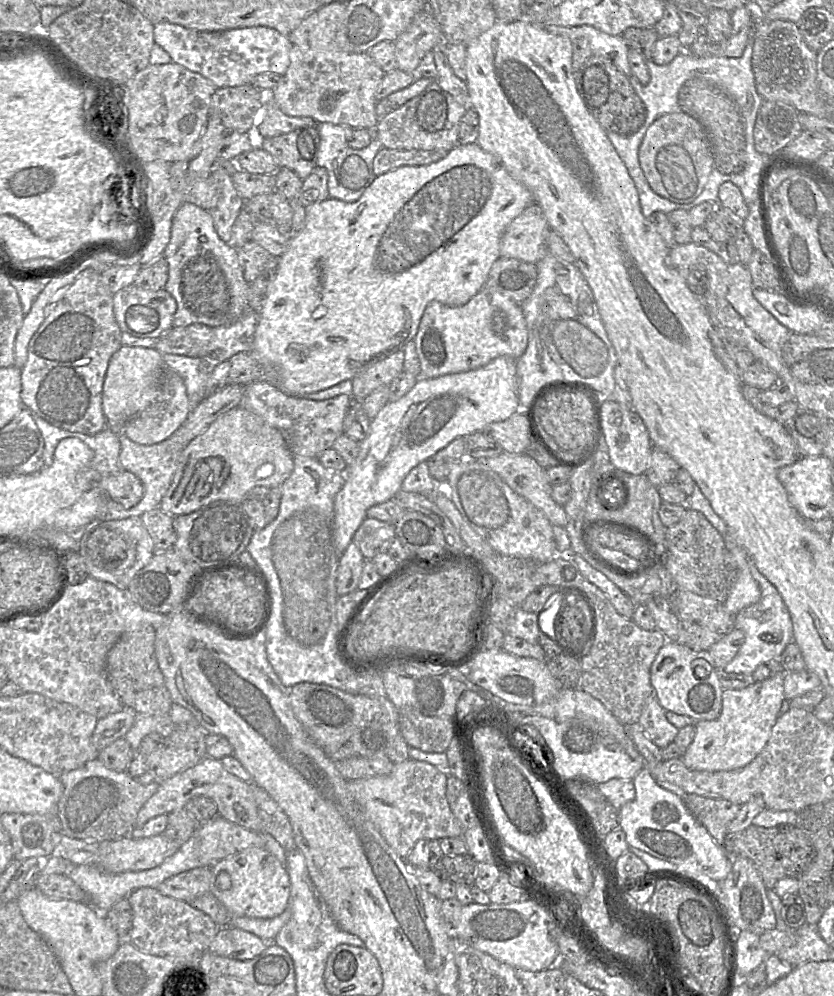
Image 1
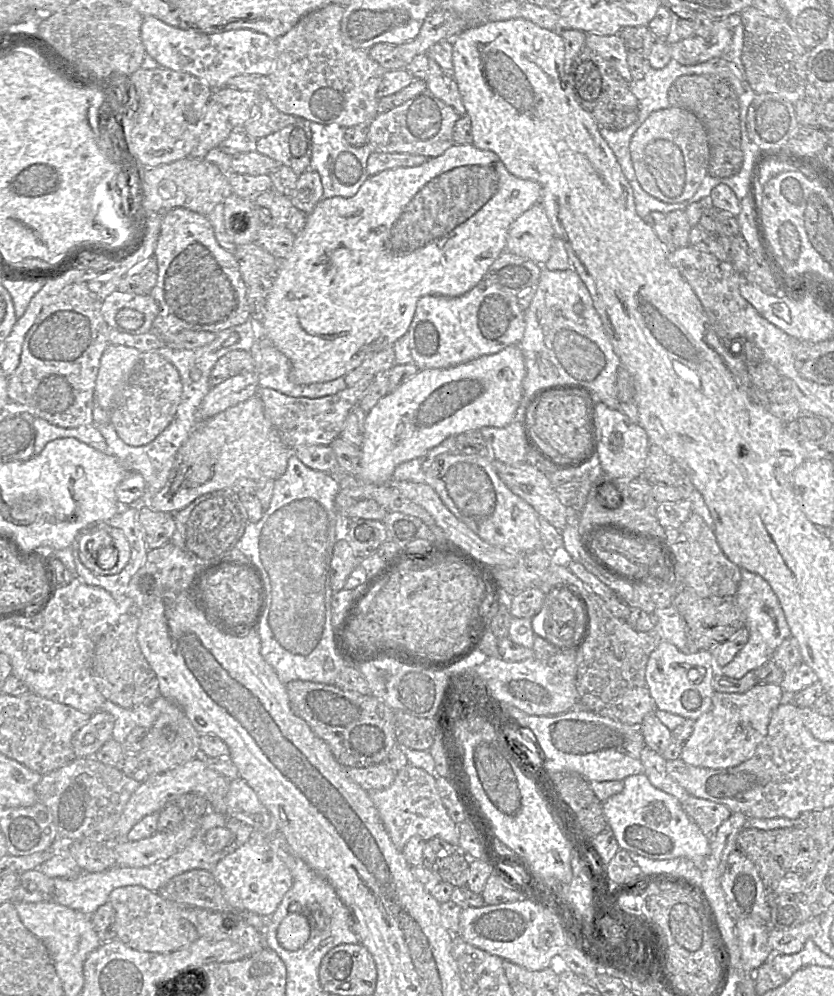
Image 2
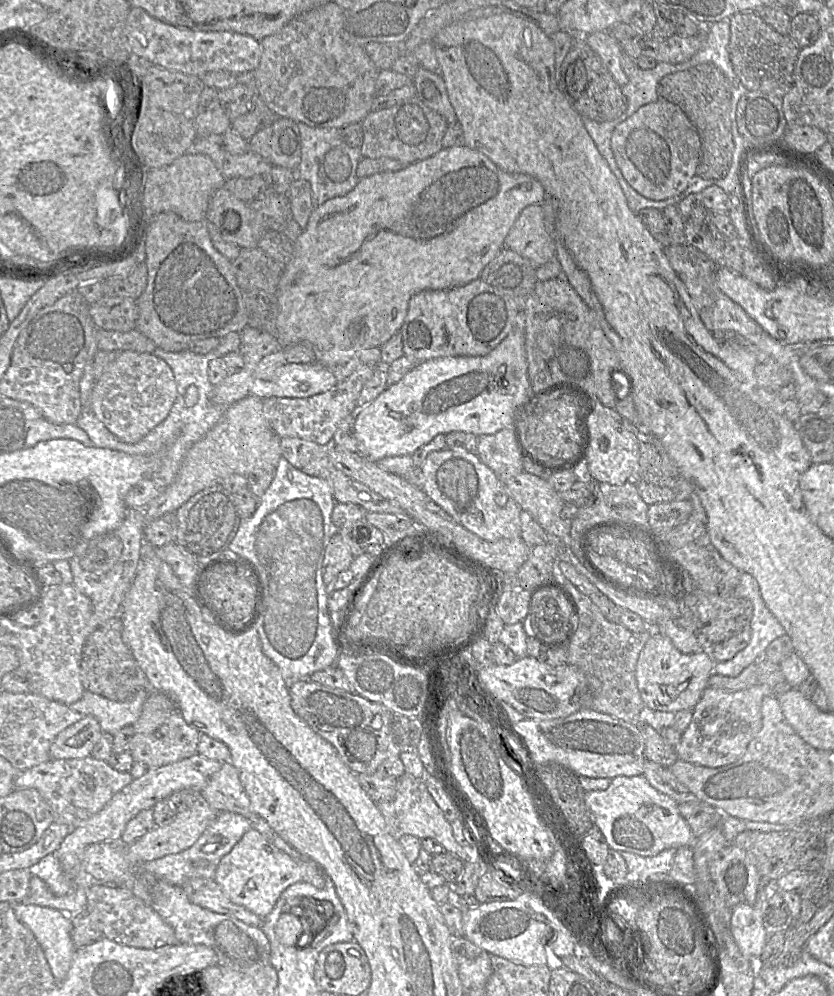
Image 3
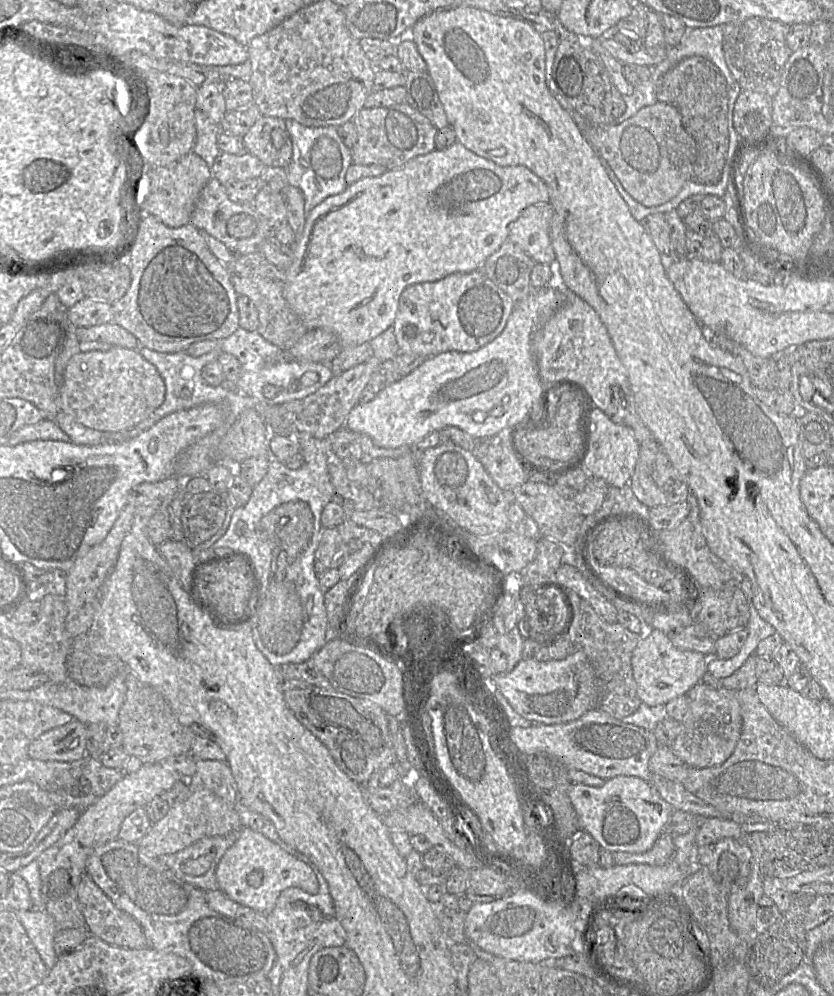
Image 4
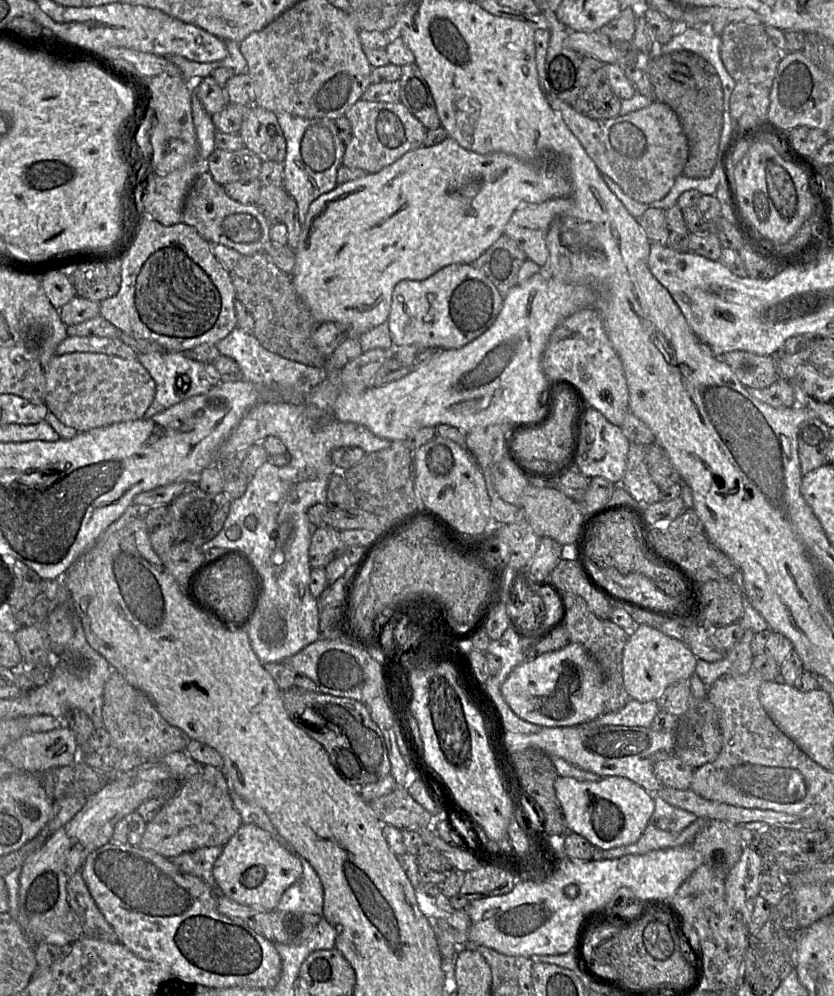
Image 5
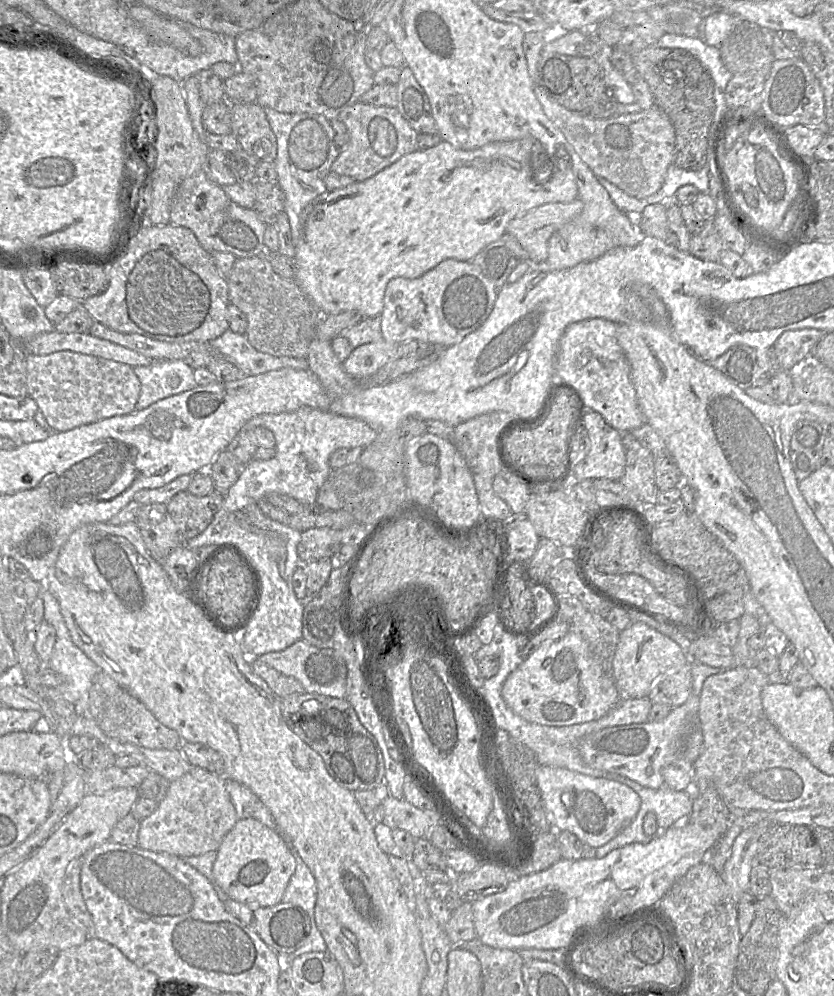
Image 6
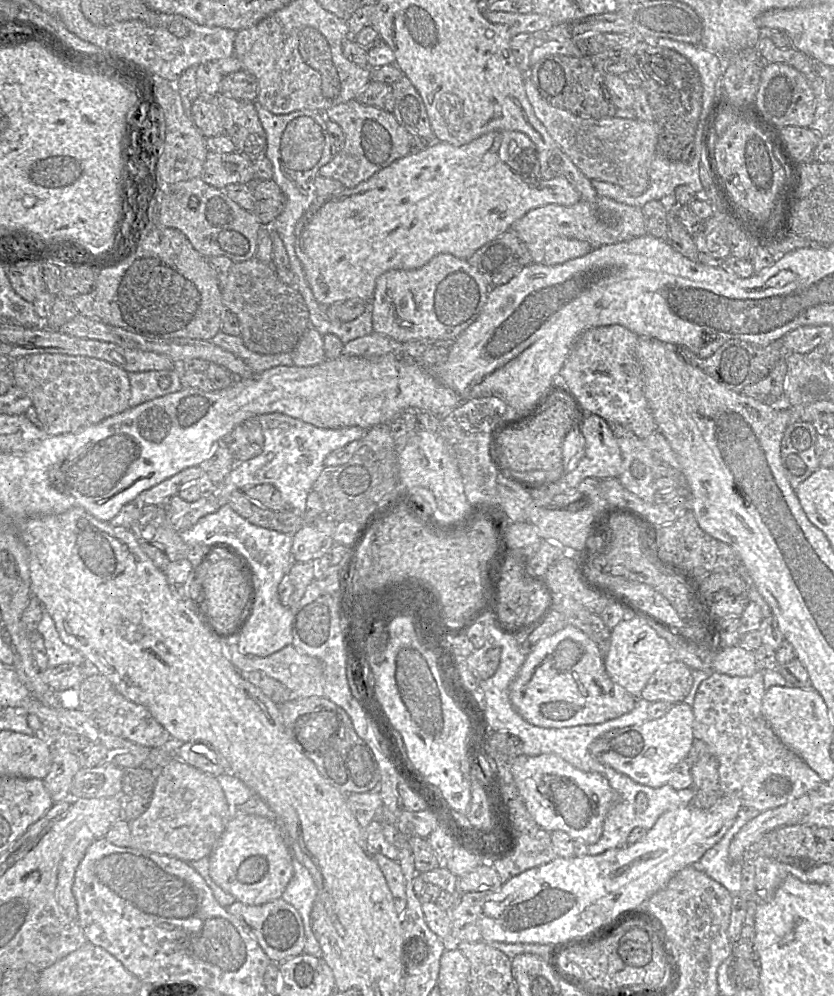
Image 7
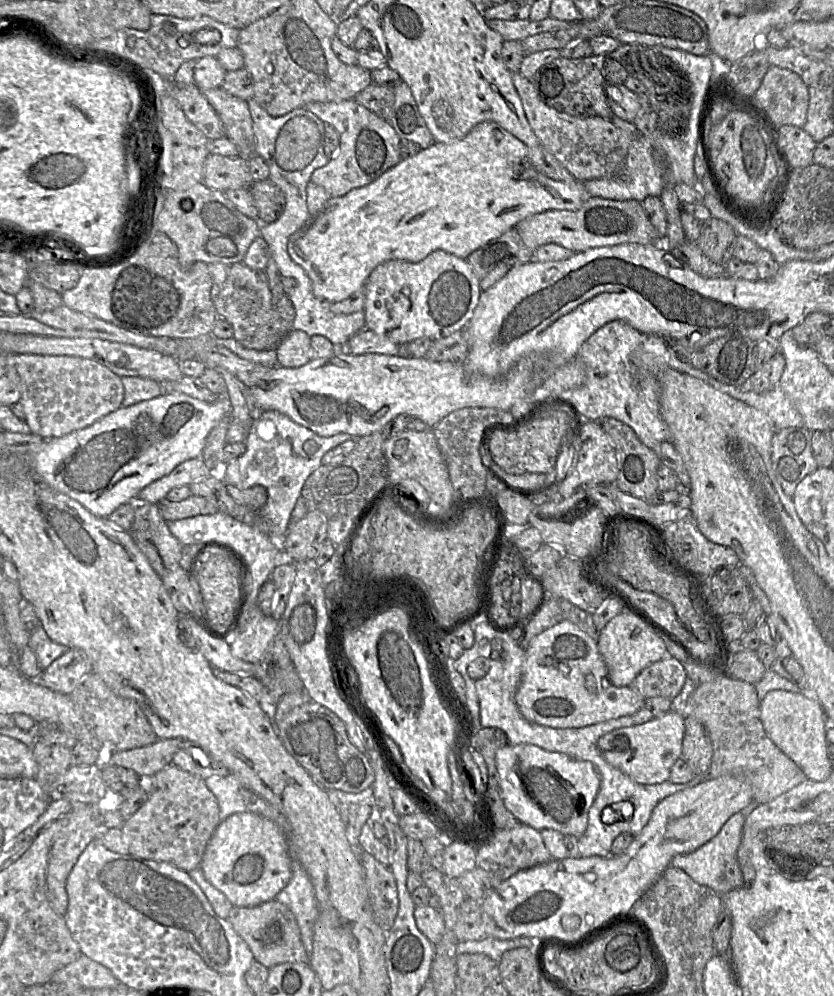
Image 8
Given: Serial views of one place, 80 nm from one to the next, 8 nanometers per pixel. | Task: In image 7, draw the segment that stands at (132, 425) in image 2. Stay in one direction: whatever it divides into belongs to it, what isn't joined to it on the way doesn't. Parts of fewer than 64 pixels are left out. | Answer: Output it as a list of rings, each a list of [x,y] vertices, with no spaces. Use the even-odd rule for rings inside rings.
[[[32,354],[12,360],[15,385],[32,400],[46,436],[95,425],[129,408],[128,372],[106,361],[65,354]]]

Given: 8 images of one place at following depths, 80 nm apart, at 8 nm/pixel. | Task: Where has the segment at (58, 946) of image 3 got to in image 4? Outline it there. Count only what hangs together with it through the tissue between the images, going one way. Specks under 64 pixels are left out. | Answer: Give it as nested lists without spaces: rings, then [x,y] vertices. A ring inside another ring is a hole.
[[[17,910],[14,912],[43,963],[50,970],[58,959],[53,944],[59,928],[54,918],[44,910]]]

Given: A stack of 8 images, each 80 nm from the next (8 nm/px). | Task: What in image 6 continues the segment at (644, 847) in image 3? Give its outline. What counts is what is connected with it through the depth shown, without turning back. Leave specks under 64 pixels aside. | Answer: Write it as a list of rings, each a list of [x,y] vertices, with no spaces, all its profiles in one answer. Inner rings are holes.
[[[539,765],[536,784],[545,816],[556,831],[569,831],[584,844],[598,848],[609,842],[637,815],[641,799],[630,787],[619,782],[584,775],[566,768]]]

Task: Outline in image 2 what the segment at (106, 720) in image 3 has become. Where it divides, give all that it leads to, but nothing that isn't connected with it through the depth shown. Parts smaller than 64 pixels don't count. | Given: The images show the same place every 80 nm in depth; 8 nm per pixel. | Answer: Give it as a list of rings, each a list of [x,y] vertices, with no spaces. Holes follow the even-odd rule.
[[[160,695],[154,702],[147,705],[139,705],[132,708],[124,708],[120,705],[106,700],[101,711],[111,714],[114,718],[112,738],[123,743],[129,733],[136,727],[152,727],[158,716],[165,711],[166,707],[172,705],[172,701]]]

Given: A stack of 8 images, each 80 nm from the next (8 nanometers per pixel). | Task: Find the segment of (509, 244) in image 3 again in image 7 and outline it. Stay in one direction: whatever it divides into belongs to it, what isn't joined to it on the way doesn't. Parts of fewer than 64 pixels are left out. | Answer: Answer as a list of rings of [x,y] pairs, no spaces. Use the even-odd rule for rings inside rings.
[[[599,197],[594,203],[579,201],[572,206],[548,204],[538,207],[515,221],[510,229],[527,247],[534,263],[543,262],[545,245],[554,237],[585,241],[594,249],[646,234],[645,219],[641,208],[616,202],[607,197]]]

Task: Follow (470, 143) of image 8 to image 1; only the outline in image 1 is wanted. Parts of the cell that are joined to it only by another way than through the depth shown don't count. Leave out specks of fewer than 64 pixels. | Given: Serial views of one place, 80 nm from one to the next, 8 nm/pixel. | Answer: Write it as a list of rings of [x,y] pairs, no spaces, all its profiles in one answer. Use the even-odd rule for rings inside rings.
[[[458,144],[443,159],[421,166],[401,166],[376,176],[355,202],[328,197],[305,208],[303,228],[291,234],[288,249],[279,257],[274,278],[267,287],[258,313],[251,353],[266,367],[269,383],[294,397],[319,392],[356,375],[414,341],[423,313],[432,301],[457,307],[466,304],[484,288],[494,262],[500,258],[500,241],[508,225],[534,202],[531,191],[514,179],[495,155],[477,144]]]

